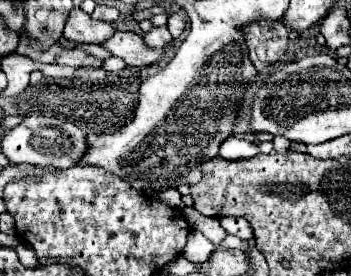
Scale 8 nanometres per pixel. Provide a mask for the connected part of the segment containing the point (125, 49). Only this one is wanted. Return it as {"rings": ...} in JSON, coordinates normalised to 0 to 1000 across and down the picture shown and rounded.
{"rings":[[[328,109],[328,123],[311,145],[288,152],[288,167],[299,181],[311,181],[322,203],[356,217],[362,239],[390,239],[390,246],[442,232],[470,203],[464,181],[413,174],[407,138],[385,116],[362,116],[362,109]]]}

